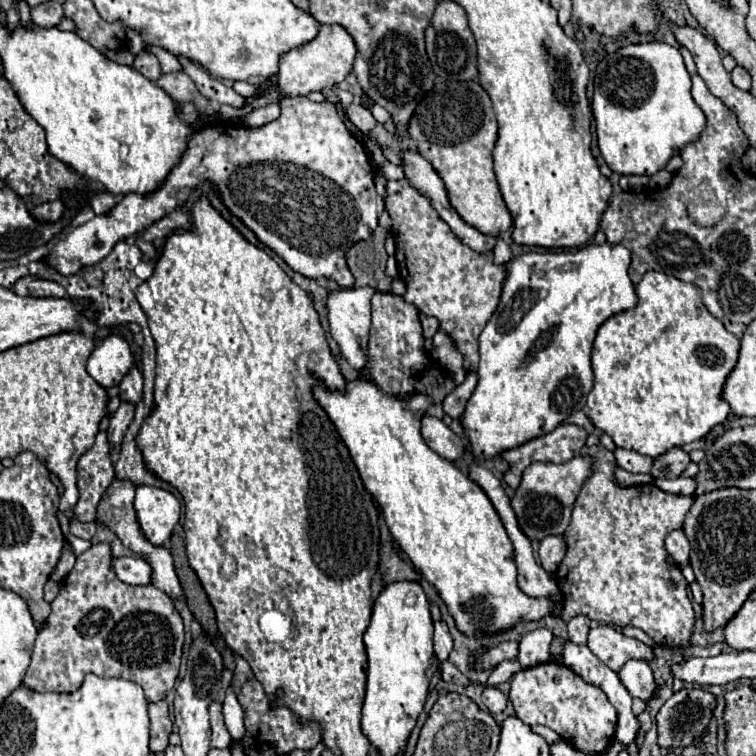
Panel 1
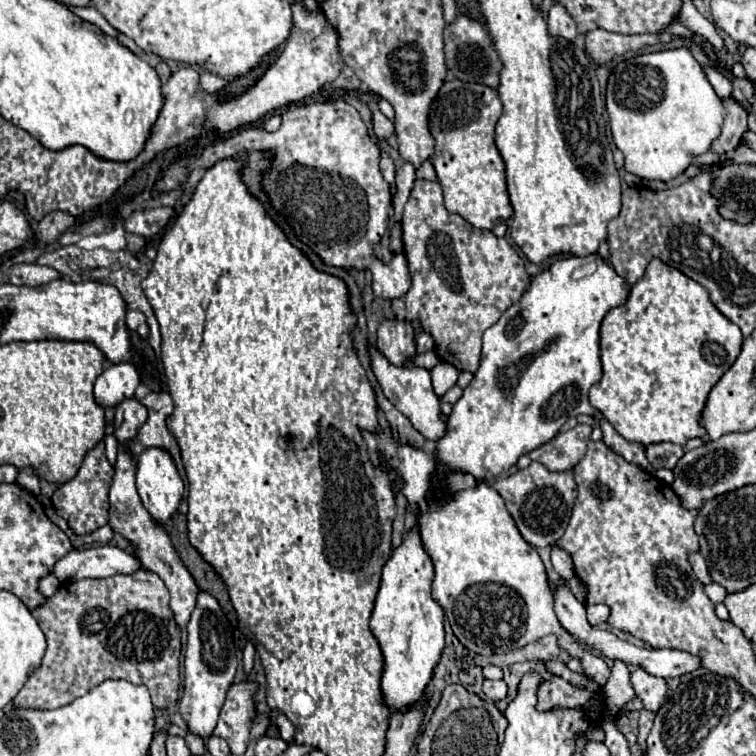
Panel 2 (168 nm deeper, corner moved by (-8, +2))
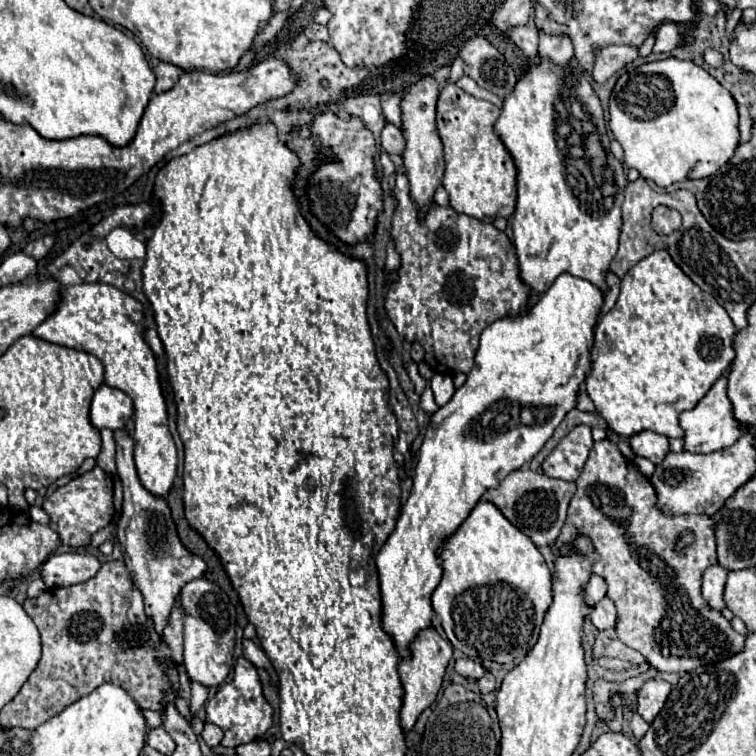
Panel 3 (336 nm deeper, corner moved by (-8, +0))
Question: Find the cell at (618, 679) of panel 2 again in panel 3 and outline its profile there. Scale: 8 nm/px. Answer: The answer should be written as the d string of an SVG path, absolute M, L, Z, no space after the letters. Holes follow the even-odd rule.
M634 710L634 714L632 714L632 720L630 720L630 726L632 726L632 730L634 730L634 736L636 738L642 738L646 732L648 732L648 722Z

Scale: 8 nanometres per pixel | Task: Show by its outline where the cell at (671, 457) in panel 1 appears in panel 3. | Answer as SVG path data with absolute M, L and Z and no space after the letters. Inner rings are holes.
M640 432L634 434L634 438L630 438L632 450L636 456L648 458L654 464L660 464L664 460L664 456L670 452L670 442L666 436L656 434L656 432Z

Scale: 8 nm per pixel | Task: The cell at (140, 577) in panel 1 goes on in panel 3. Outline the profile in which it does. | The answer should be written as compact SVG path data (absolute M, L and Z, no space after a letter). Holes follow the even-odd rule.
M86 550L64 552L48 558L48 562L42 566L40 576L48 588L62 588L94 578L100 566L100 560Z

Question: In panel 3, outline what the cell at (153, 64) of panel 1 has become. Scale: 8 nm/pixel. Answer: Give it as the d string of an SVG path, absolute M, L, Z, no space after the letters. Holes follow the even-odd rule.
M160 62L156 68L154 68L154 76L156 76L156 86L154 86L154 92L160 94L160 92L166 92L170 90L174 84L176 84L176 78L182 74L182 70L174 64L168 64L168 62Z

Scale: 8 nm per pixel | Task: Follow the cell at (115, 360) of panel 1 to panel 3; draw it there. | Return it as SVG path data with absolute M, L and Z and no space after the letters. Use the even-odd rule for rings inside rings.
M102 384L94 392L92 408L90 408L90 422L98 430L124 428L126 422L132 418L132 414L134 414L134 404L126 392L112 388L108 384Z

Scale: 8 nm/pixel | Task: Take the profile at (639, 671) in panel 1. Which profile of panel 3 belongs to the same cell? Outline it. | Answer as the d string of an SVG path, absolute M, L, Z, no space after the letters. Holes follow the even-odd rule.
M662 678L646 680L638 690L638 712L646 722L652 722L656 714L662 710L666 698L670 694L670 684Z

